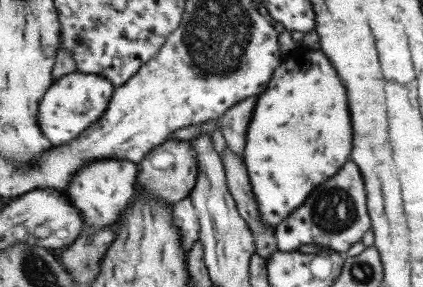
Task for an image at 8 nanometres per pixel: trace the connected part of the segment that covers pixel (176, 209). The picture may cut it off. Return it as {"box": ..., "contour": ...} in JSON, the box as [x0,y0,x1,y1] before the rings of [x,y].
{"box":[172,198,201,267],"contour":[[[184,198],[182,201],[173,204],[172,215],[174,215],[174,223],[182,233],[182,247],[184,247],[184,261],[186,267],[189,267],[189,251],[193,244],[200,237],[201,231],[199,219],[195,213],[194,207],[190,198]]]}

